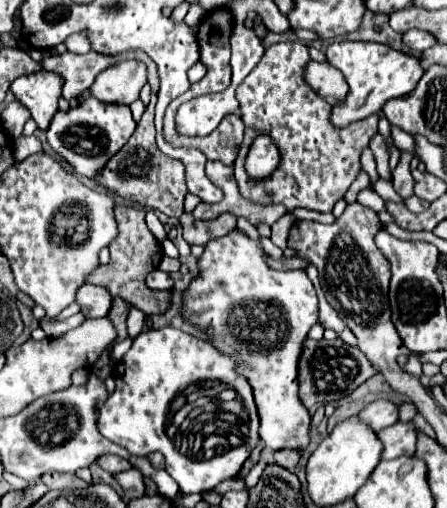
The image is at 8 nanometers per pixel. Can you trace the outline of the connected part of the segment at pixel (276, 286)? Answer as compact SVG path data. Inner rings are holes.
M233 230L231 234L217 238L205 246L203 256L199 258L199 278L195 278L185 292L183 314L193 324L207 330L213 336L213 346L219 352L231 356L237 362L241 374L247 376L253 386L257 410L261 416L259 434L267 448L271 450L299 450L303 452L309 446L309 424L311 416L299 400L297 384L297 362L301 354L303 340L307 338L309 328L317 322L317 294L303 270L271 270L263 260L263 250L257 242L249 240L245 234Z

